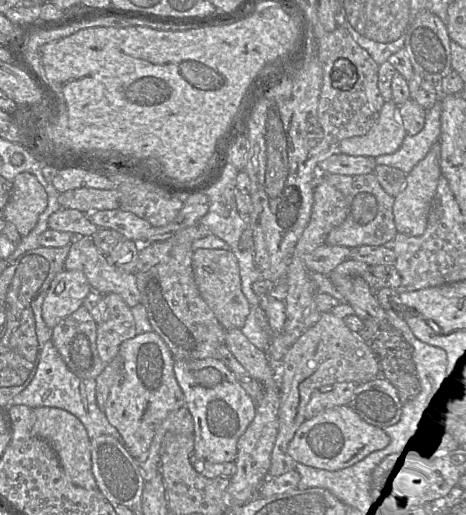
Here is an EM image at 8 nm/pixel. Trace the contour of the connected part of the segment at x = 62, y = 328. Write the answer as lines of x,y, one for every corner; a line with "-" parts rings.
82,305
74,313
61,320
53,329
51,341
68,368
81,379
96,379
106,364
101,360
97,347
97,323

